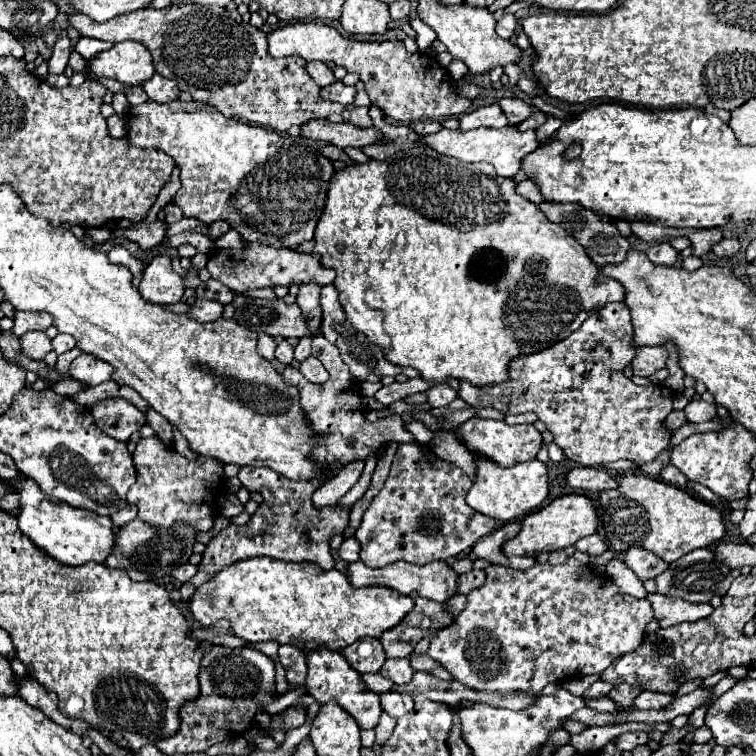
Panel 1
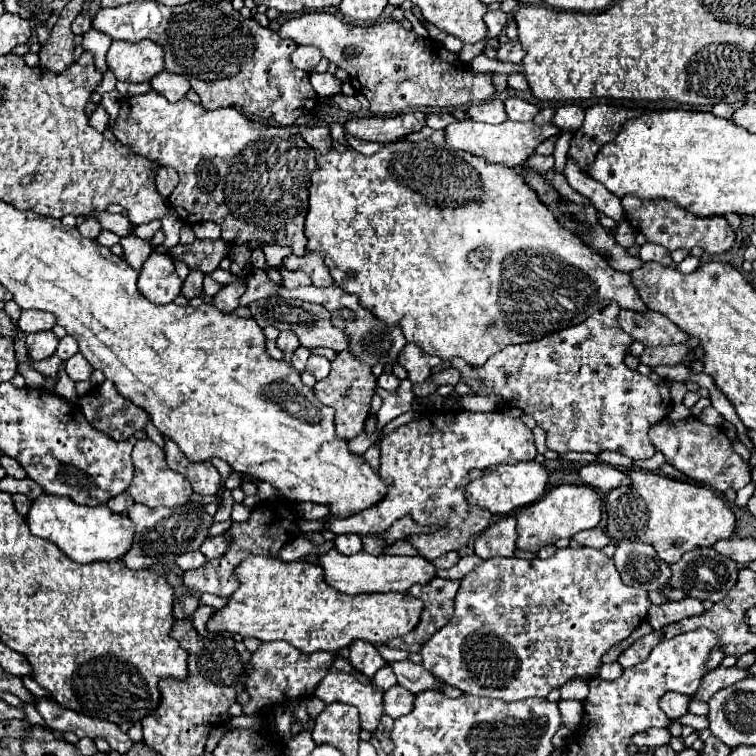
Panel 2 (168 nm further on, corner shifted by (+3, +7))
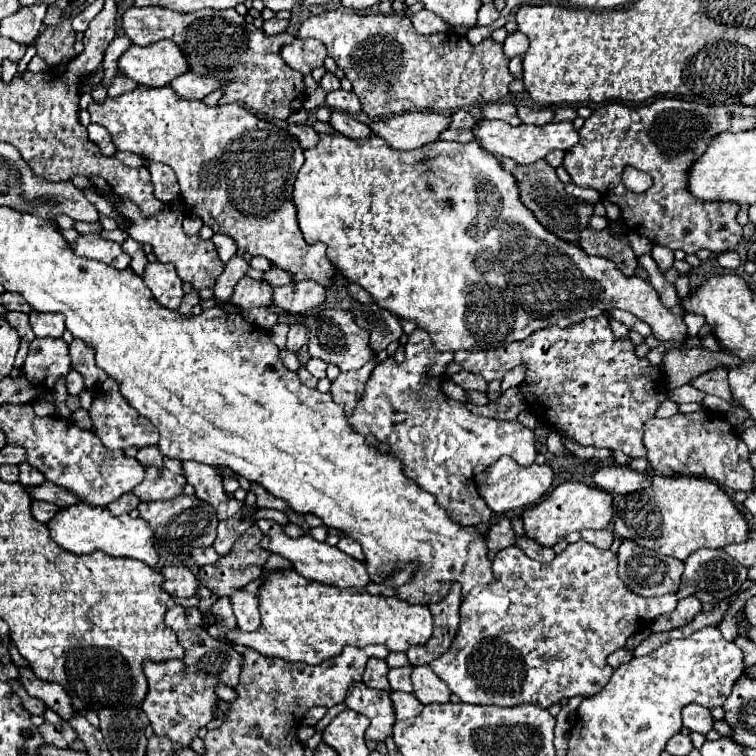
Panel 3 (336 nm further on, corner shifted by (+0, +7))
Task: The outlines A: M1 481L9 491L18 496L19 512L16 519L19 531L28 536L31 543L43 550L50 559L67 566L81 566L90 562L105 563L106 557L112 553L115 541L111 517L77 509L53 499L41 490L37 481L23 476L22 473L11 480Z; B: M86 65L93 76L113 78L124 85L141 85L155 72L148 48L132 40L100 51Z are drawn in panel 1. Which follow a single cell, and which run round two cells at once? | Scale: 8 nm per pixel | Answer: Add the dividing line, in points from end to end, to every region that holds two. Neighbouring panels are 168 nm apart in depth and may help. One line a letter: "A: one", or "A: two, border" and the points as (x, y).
A: one
B: one

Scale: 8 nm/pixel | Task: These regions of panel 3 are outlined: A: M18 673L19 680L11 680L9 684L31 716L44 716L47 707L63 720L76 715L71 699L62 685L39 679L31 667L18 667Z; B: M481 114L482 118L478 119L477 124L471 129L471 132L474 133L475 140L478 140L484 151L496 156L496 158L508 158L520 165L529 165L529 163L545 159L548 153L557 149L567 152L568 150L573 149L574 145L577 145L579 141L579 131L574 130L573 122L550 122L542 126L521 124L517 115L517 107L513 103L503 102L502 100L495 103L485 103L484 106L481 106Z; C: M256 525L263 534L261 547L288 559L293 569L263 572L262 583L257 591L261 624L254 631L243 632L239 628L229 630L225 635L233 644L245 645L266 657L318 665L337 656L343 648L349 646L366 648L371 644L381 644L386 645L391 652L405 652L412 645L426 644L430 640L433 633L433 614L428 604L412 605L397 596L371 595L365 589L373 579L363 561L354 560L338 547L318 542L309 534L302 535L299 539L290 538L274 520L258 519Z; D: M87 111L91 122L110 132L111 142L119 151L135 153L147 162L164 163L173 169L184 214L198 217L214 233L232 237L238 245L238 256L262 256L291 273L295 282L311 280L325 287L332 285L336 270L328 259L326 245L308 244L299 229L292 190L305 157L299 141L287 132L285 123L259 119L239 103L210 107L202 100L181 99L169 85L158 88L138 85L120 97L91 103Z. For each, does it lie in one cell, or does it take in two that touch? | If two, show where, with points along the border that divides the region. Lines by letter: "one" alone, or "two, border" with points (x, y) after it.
A: two, border (19, 680), (21, 686), (30, 695), (35, 696), (47, 706)
B: two, border (482, 118), (500, 119), (513, 125), (520, 124)
C: two, border (293, 567), (310, 580), (340, 588), (364, 591)
D: one

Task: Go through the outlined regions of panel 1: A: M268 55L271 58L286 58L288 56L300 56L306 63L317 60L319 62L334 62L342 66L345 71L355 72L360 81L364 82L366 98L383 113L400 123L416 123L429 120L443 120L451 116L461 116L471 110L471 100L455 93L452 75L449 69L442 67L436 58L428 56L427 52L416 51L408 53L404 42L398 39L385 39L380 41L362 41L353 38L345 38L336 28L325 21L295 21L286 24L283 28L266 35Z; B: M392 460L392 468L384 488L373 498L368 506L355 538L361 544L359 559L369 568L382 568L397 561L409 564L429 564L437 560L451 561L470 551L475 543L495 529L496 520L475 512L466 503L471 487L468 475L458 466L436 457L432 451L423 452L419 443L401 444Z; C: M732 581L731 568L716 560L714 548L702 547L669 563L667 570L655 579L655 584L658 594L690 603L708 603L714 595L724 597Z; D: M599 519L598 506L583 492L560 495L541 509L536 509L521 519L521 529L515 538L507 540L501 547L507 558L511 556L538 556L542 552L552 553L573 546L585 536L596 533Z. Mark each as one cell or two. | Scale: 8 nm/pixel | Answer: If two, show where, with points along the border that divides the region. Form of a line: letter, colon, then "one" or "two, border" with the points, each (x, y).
A: one
B: one
C: one
D: one

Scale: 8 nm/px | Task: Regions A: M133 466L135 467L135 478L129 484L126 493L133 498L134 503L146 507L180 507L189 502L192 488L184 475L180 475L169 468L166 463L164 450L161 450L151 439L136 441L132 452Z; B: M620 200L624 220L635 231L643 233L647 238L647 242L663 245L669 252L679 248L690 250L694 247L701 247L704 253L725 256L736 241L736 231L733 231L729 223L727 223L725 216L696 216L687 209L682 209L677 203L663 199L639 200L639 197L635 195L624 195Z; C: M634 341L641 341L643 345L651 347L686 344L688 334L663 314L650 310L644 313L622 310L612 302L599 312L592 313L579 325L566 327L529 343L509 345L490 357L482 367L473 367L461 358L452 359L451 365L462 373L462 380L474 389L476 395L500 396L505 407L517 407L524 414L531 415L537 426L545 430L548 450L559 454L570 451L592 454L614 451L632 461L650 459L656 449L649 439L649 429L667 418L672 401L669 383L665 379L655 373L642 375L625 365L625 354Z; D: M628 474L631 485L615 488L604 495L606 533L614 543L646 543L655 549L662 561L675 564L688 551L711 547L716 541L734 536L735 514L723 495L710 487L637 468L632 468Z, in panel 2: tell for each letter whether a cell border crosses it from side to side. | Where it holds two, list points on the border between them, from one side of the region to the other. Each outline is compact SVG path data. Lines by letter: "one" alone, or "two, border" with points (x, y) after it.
A: one
B: one
C: two, border (621, 309), (617, 314), (617, 322), (634, 340)
D: one

